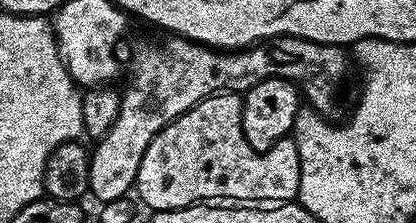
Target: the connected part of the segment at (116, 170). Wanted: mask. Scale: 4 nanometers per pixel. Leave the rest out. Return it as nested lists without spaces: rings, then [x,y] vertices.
[[[290,35],[239,51],[204,47],[180,37],[166,40],[158,47],[149,43],[134,53],[129,84],[121,91],[119,117],[115,117],[115,125],[111,125],[109,132],[96,140],[94,147],[97,148],[92,148],[89,195],[97,198],[98,204],[126,198],[134,190],[147,145],[151,145],[157,133],[169,122],[190,111],[209,95],[244,93],[259,85],[259,81],[285,79],[297,84],[304,102],[331,123],[342,122],[357,106],[359,75],[344,46],[316,43]]]

